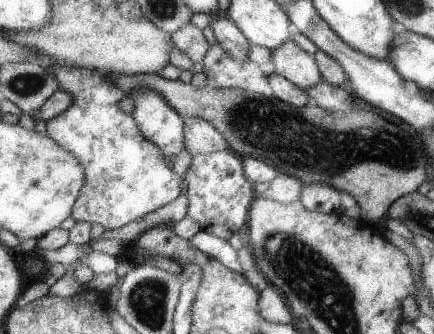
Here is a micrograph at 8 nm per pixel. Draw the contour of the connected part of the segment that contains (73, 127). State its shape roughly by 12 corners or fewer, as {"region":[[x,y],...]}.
{"region":[[48,71],[47,132],[86,166],[72,215],[122,229],[181,196],[106,72]]}

